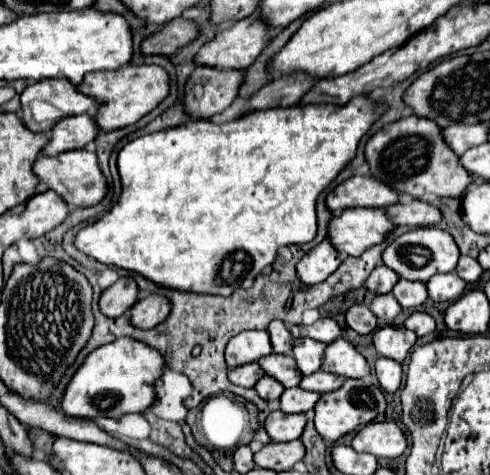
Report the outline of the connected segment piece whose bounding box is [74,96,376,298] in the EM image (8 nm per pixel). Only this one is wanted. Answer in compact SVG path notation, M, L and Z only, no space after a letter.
M358 96L358 98L352 98L342 108L334 106L334 104L272 108L272 110L252 112L248 116L242 116L242 118L236 118L236 120L230 120L224 124L212 124L210 120L190 120L184 126L176 126L176 128L140 136L140 138L128 142L118 152L118 174L120 174L120 184L122 184L122 194L120 194L118 202L96 224L82 228L74 238L74 246L80 252L84 252L86 256L92 256L106 266L116 266L116 268L124 268L128 272L136 272L162 288L180 290L180 292L196 292L196 294L220 294L226 298L236 288L240 288L240 284L246 276L256 278L264 266L272 264L282 246L306 244L316 236L316 198L338 176L338 172L356 156L356 146L358 146L360 138L368 132L368 128L376 120L374 112L376 112L374 100Z

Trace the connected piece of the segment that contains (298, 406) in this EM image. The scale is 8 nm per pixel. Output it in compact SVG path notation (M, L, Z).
M288 388L280 398L280 410L286 414L300 414L314 408L320 396L316 392L306 392L302 388Z

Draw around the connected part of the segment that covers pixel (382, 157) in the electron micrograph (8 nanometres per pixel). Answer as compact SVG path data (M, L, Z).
M408 116L400 118L378 130L366 144L364 156L370 166L370 176L384 182L400 194L422 198L424 194L436 194L446 198L460 198L464 188L474 180L470 172L460 168L458 156L440 138L440 126L428 118Z

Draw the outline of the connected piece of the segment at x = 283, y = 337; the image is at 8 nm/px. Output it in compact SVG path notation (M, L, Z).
M274 320L268 326L270 342L272 342L272 352L274 354L290 354L292 352L292 334L284 326L282 320Z

